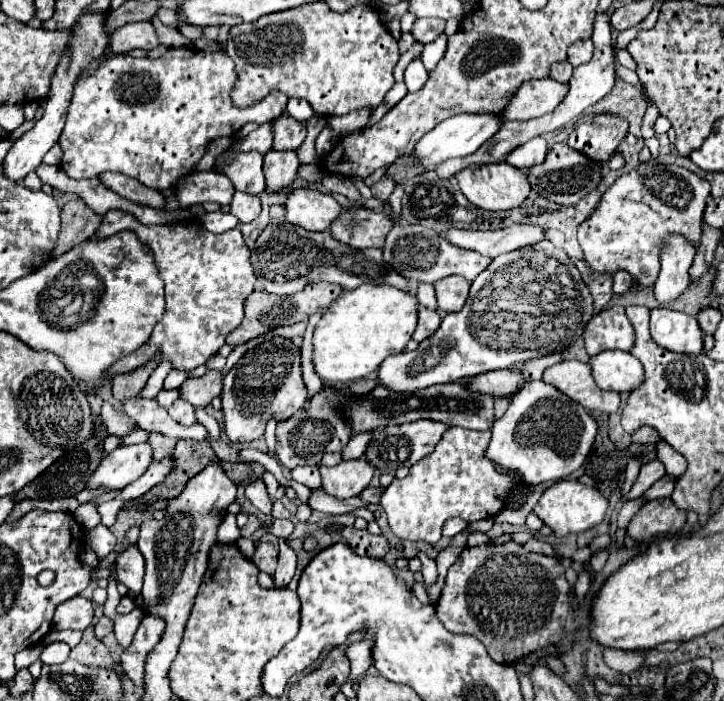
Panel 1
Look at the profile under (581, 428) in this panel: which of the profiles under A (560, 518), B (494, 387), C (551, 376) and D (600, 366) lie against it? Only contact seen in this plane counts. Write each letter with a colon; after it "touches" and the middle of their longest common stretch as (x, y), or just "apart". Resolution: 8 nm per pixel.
A: touches (555, 481)
B: touches (518, 389)
C: touches (566, 395)
D: apart

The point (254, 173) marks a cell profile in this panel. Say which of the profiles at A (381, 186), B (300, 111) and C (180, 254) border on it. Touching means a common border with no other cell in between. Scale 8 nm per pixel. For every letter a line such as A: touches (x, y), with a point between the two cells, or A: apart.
A: apart
B: apart
C: apart

